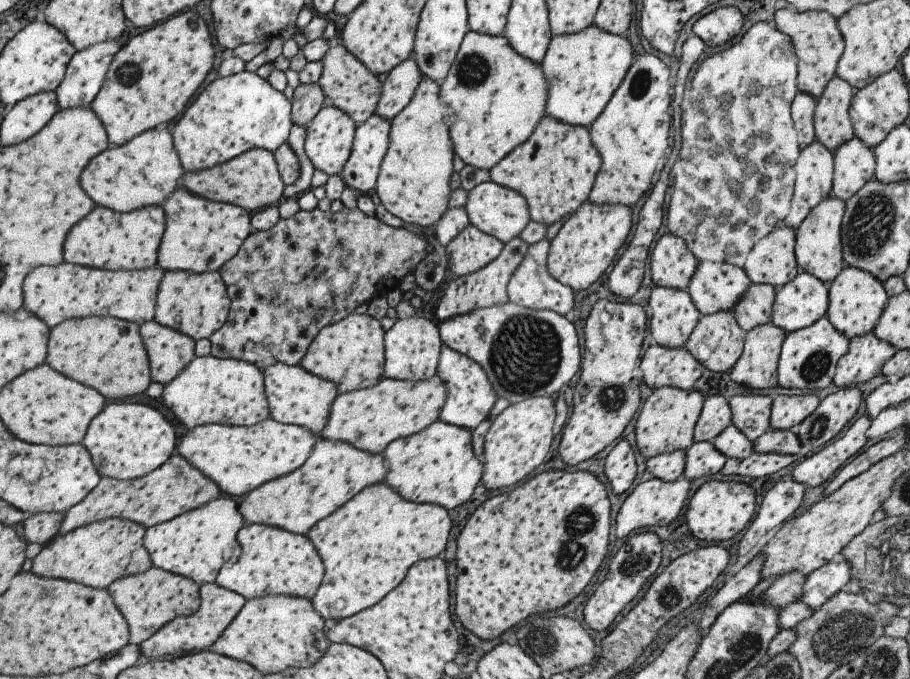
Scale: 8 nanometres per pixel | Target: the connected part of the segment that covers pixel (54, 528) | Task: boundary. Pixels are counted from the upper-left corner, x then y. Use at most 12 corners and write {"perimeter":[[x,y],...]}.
{"perimeter":[[31,515],[23,522],[28,543],[46,545],[59,534],[64,515]]}

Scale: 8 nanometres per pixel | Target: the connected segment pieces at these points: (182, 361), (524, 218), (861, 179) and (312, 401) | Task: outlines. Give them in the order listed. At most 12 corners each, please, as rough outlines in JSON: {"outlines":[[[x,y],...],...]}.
{"outlines":[[[155,320],[139,328],[153,382],[195,357],[195,340]],[[486,181],[469,190],[469,222],[511,241],[531,220],[514,189]],[[859,138],[833,152],[832,197],[874,179],[875,152]],[[300,365],[263,370],[270,418],[317,440],[340,394]]]}

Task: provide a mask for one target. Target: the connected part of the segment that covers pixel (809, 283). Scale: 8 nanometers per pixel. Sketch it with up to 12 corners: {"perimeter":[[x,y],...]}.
{"perimeter":[[800,271],[778,288],[771,323],[786,333],[827,314],[829,288]]}

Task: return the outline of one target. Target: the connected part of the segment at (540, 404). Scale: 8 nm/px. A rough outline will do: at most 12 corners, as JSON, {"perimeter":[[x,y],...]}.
{"perimeter":[[552,397],[492,418],[482,458],[488,490],[526,480],[560,426]]}

